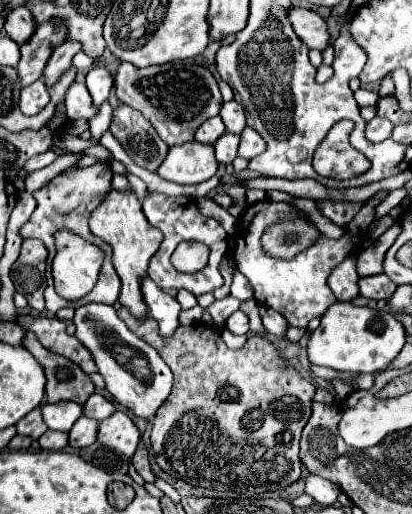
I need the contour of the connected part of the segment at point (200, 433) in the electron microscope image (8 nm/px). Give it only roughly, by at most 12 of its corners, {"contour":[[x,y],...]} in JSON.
{"contour":[[118,316],[174,388],[152,450],[220,492],[300,480],[314,386],[252,334]]}

